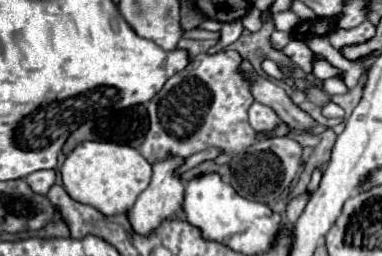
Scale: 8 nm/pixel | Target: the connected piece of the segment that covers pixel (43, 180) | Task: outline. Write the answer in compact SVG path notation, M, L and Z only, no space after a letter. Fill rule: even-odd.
M39 170L35 174L29 174L25 182L35 194L47 194L47 190L55 184L55 170Z

